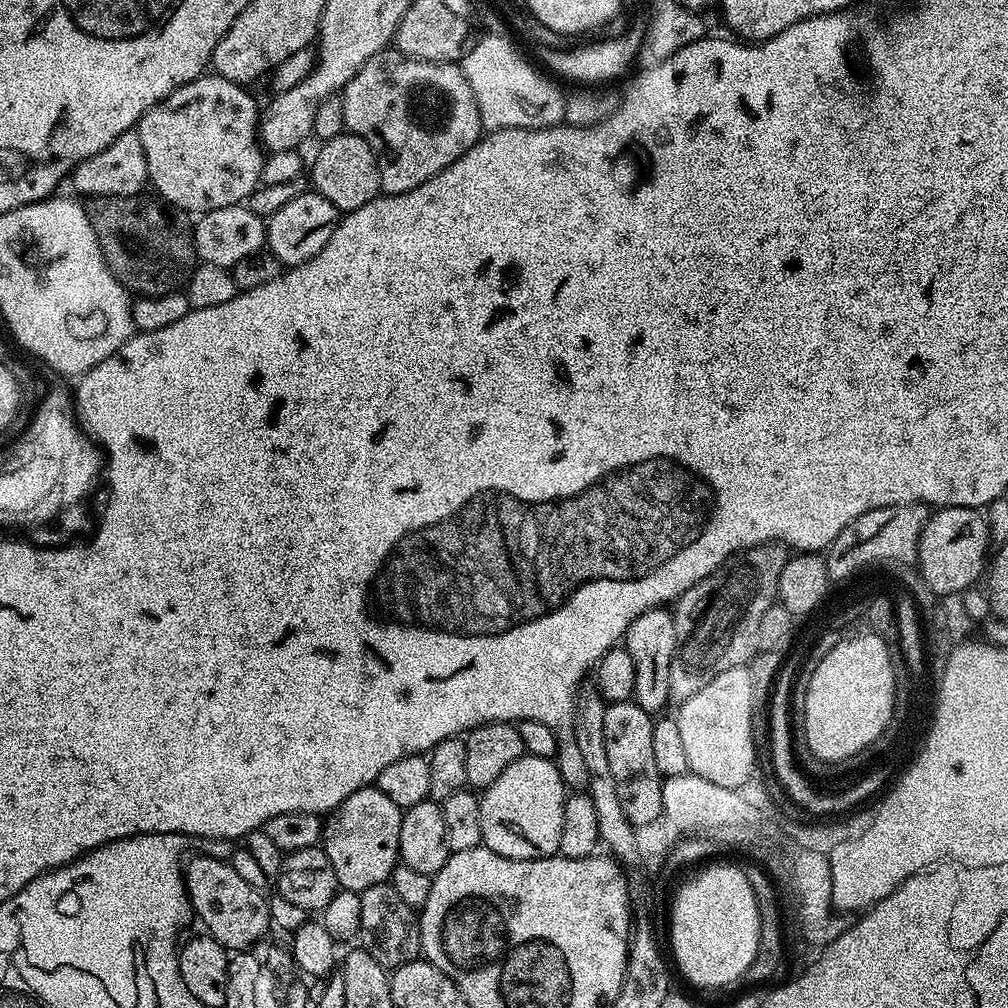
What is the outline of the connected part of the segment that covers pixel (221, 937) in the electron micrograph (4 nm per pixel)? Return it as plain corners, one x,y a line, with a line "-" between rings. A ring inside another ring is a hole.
197,854
188,860
186,867
192,871
192,889
188,891
192,911
205,924
207,935
213,936
229,950
248,950
267,933
270,927
268,903
265,893
242,882
238,870
231,862
213,856

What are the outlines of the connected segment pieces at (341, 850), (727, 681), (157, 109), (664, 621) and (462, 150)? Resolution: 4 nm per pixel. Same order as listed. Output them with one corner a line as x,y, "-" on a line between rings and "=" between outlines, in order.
369,786
350,794
322,824
322,847
334,866
336,883
345,892
357,894
370,886
385,883
398,867
400,818
402,809
394,806
382,790
=
737,668
722,670
714,682
706,682
698,694
690,694
679,708
680,713
675,713
674,719
682,733
689,773
707,778
717,786
743,789
743,784
752,776
752,767
758,762
756,749
751,747
748,735
747,672
=
205,74
199,76
197,80
191,80
186,86
182,86
178,90
174,90
174,94
170,94
163,100
161,104
155,104
149,112
144,113
144,117
140,119
138,131
142,138
142,150
146,150
146,166
148,167
148,179
151,187
156,187
155,195
159,197
163,203
170,204
174,208
189,214
203,214
212,210
218,210
219,207
234,206
235,204
243,205
247,201
248,195
256,188
259,188
262,181
262,166
266,159
265,149
260,142
260,113
261,109
256,108
256,100
248,93
249,89
242,84
235,84
233,80
227,80
215,74
=
667,607
651,608
630,626
624,635
622,646
634,658
634,702
642,706
642,710
660,714
670,704
670,662
676,657
676,635
674,634
674,618
=
395,50
379,52
358,70
358,74
354,74
354,78
350,78
340,101
345,129
361,136
370,150
374,150
381,189
390,196
422,186
422,182
446,170
450,162
462,158
462,154
466,154
466,150
470,150
470,146
474,146
482,135
474,90
470,90
464,69
456,62
439,64
415,60
413,56

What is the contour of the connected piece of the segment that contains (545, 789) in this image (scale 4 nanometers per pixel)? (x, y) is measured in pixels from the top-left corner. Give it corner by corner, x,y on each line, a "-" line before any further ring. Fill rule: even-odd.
527,754
519,756
506,766
506,770
502,770
500,779
483,789
480,796
483,847
515,860
536,860
539,856
557,855
562,842
565,799
564,774
555,759

